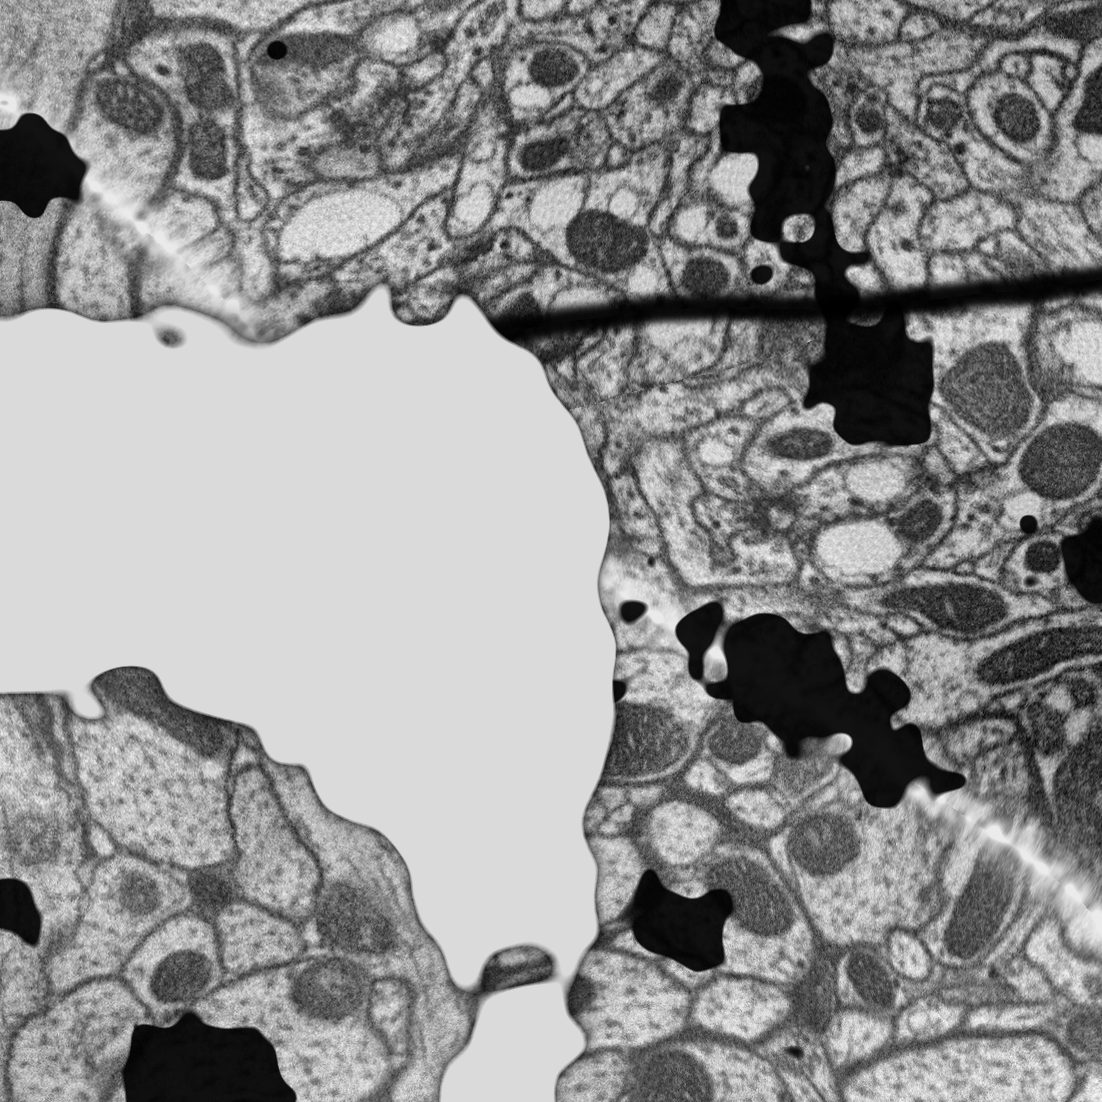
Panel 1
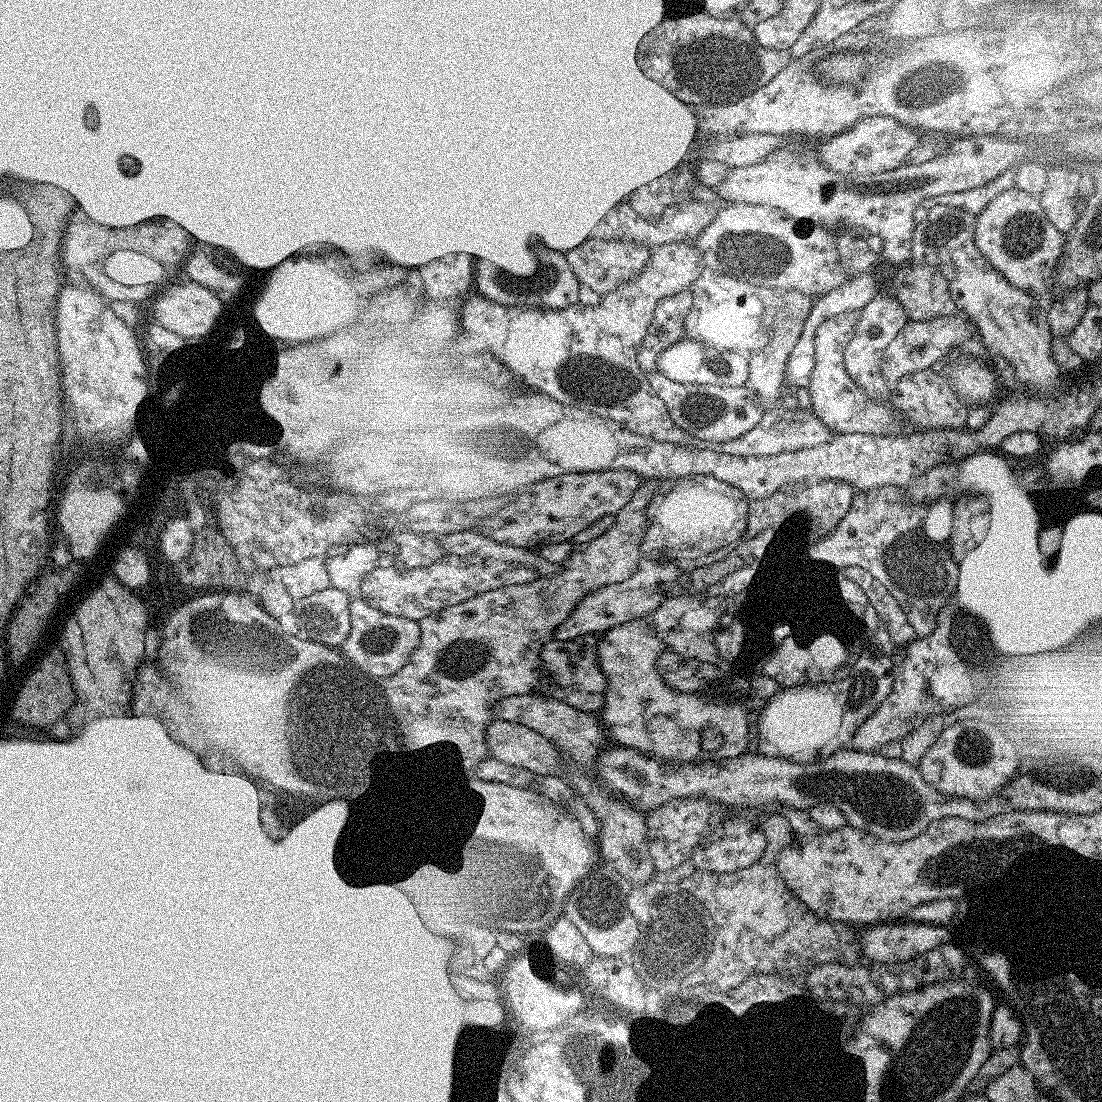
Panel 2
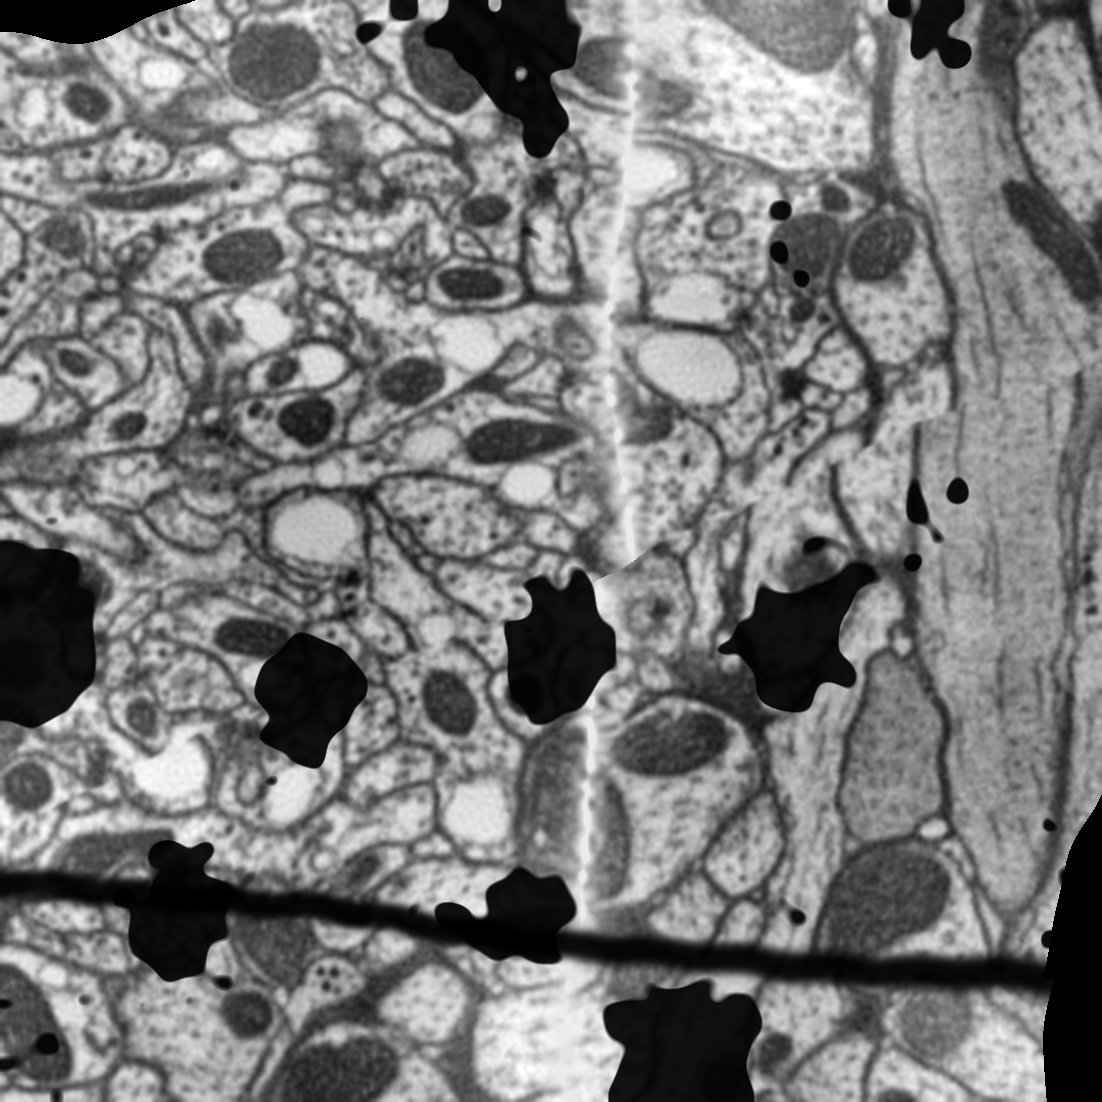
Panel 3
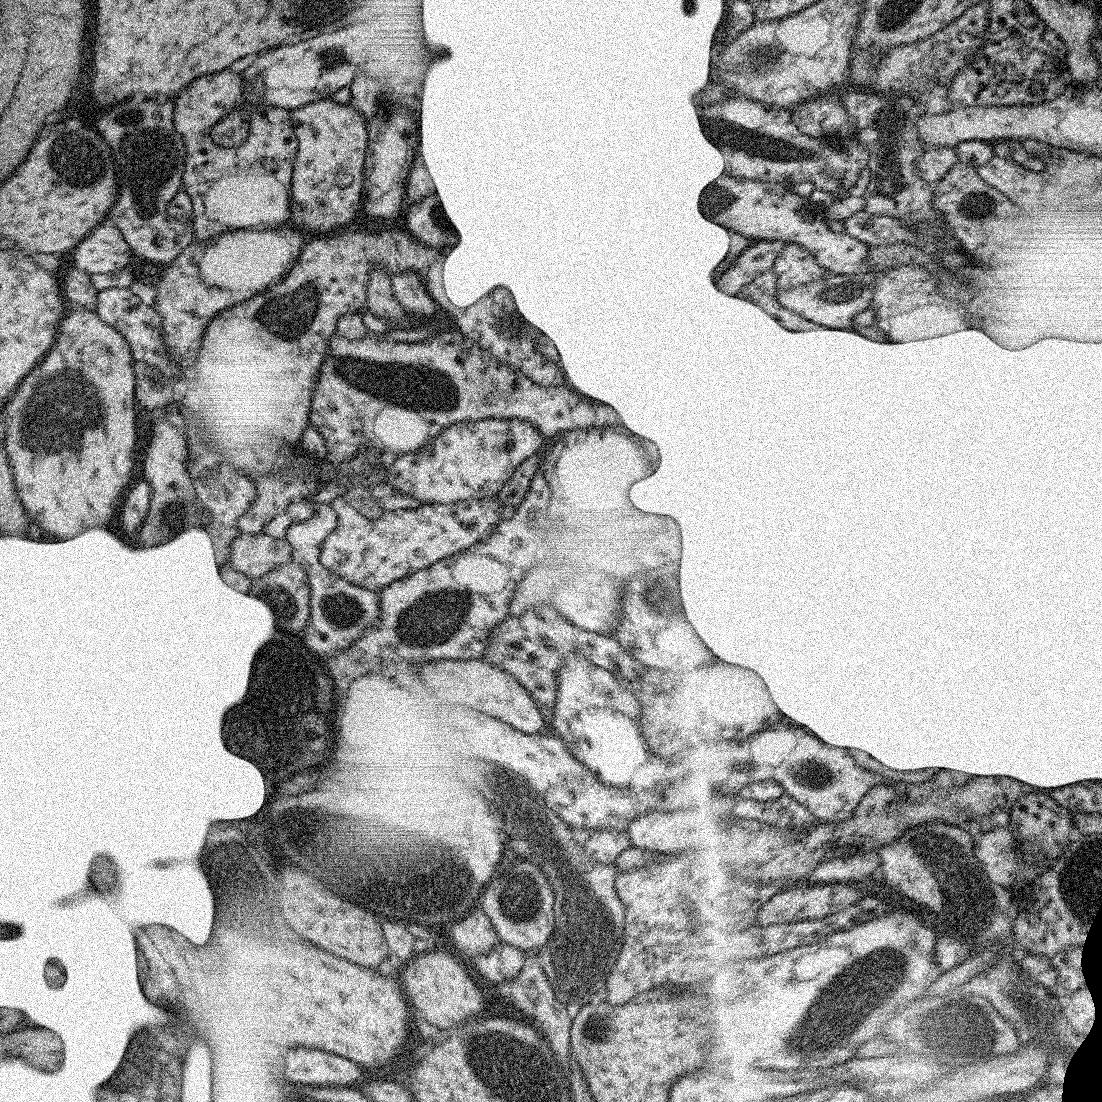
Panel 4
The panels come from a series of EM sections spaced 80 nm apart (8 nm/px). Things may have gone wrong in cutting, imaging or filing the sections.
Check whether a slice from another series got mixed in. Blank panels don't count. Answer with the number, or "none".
none

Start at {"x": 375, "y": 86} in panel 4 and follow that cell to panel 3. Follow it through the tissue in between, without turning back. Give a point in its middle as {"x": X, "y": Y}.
{"x": 567, "y": 189}

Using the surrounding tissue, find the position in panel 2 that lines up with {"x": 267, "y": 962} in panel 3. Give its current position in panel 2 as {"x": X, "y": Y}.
{"x": 670, "y": 972}

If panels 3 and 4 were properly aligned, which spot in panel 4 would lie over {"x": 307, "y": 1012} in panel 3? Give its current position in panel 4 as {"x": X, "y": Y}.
{"x": 547, "y": 1019}

